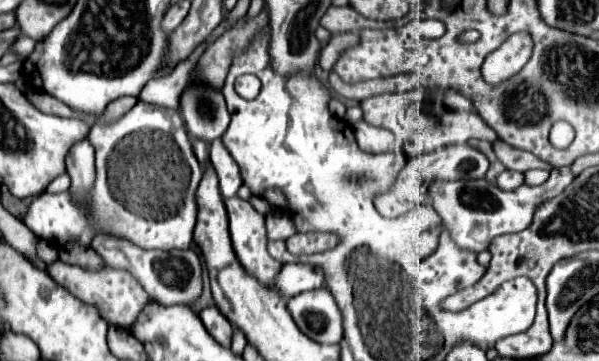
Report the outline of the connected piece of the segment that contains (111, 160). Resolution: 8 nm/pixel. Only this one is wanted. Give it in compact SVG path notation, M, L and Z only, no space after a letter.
M137 102L127 114L111 124L95 124L89 132L89 140L95 148L95 164L97 178L93 188L85 194L83 200L77 200L73 192L61 194L39 194L25 218L23 224L37 234L39 238L53 244L57 250L65 250L67 244L75 242L79 246L91 246L91 240L99 230L107 232L111 238L129 240L131 244L143 250L175 250L189 248L193 240L193 228L197 220L197 202L195 192L203 178L203 170L193 152L191 140L187 136L183 118L177 110L165 106L153 106L145 102Z

